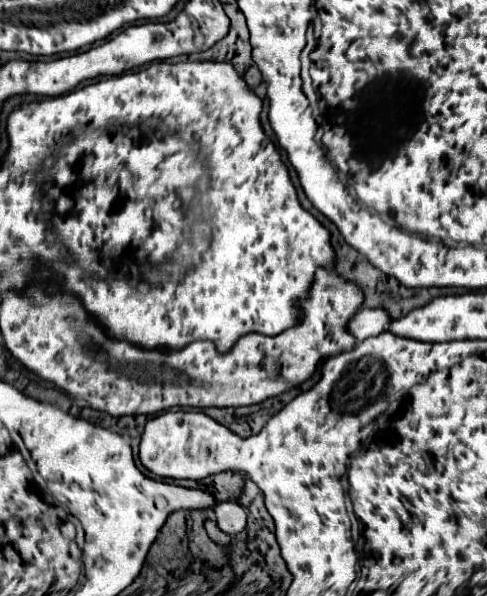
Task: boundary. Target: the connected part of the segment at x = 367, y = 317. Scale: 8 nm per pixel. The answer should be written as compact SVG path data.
M369 309L367 311L359 311L355 313L355 317L351 317L351 323L349 325L349 333L357 339L357 341L363 341L367 337L375 337L377 333L385 331L385 327L389 327L391 319L387 315L387 311L381 311L381 309Z

